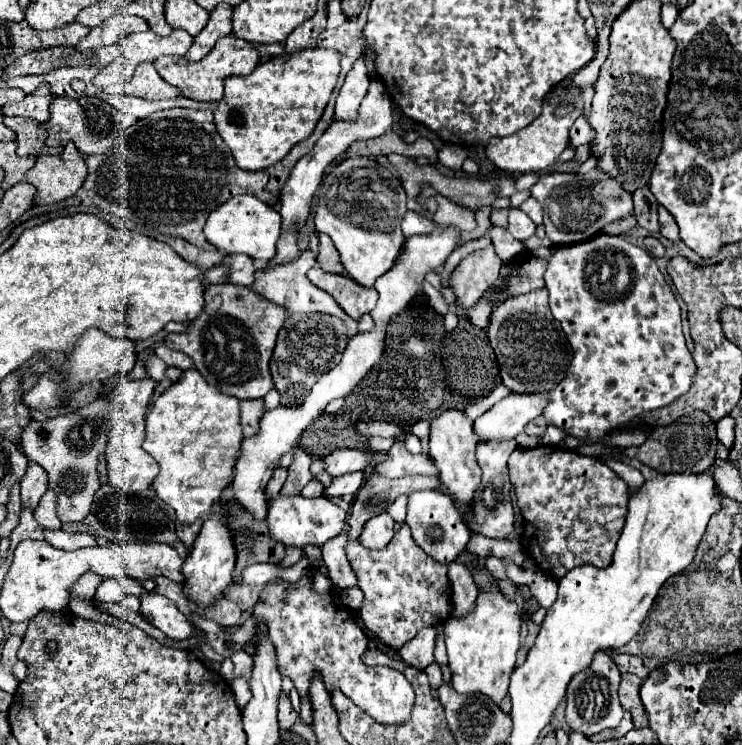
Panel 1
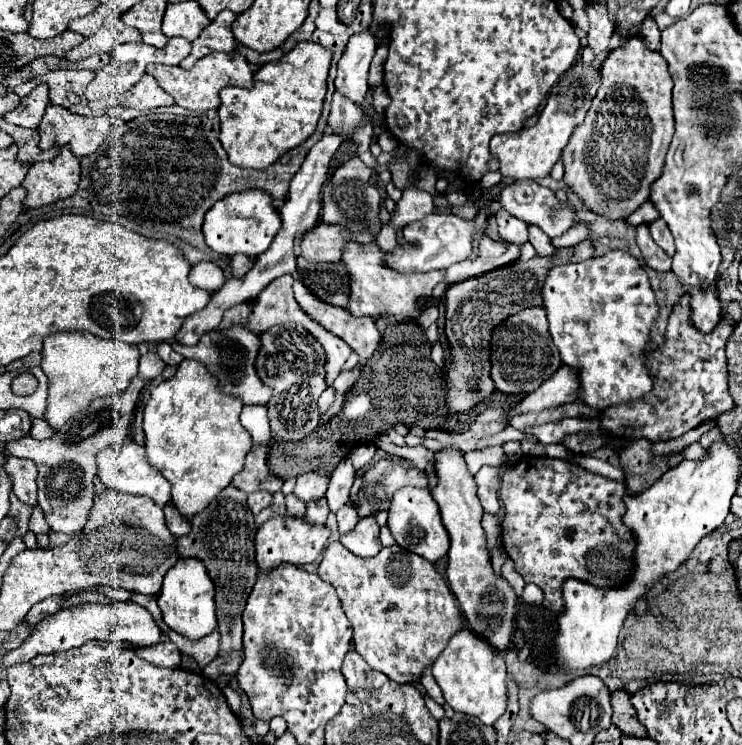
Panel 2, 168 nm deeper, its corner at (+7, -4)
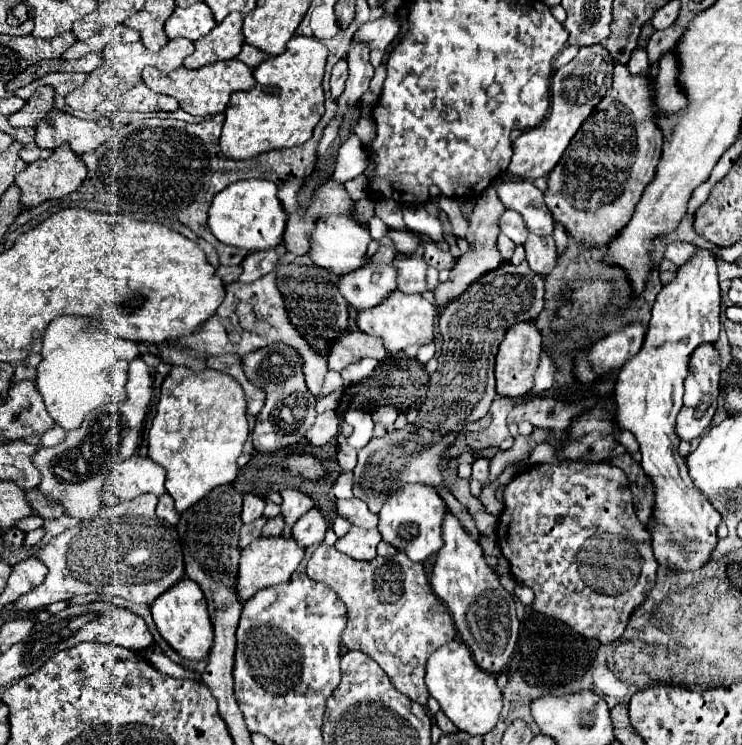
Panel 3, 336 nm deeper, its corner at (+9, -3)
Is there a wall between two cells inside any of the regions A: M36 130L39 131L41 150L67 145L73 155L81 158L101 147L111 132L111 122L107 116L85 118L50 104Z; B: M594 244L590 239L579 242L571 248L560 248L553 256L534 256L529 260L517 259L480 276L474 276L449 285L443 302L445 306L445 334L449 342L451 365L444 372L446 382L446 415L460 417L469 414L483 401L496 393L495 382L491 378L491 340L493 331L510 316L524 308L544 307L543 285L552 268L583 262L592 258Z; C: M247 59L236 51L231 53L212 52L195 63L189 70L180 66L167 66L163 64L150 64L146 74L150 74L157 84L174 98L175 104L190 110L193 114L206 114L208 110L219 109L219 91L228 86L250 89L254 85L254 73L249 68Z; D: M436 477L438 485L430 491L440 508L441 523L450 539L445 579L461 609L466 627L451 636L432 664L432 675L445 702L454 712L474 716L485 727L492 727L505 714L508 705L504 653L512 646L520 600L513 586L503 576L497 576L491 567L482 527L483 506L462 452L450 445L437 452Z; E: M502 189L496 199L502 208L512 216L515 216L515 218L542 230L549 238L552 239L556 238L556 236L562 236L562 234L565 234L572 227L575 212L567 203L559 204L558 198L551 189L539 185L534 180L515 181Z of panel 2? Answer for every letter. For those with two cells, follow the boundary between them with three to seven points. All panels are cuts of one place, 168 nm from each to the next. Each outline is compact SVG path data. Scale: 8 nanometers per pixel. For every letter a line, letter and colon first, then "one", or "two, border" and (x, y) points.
A: one
B: one
C: one
D: two, border (466, 626), (494, 649), (503, 653)
E: one

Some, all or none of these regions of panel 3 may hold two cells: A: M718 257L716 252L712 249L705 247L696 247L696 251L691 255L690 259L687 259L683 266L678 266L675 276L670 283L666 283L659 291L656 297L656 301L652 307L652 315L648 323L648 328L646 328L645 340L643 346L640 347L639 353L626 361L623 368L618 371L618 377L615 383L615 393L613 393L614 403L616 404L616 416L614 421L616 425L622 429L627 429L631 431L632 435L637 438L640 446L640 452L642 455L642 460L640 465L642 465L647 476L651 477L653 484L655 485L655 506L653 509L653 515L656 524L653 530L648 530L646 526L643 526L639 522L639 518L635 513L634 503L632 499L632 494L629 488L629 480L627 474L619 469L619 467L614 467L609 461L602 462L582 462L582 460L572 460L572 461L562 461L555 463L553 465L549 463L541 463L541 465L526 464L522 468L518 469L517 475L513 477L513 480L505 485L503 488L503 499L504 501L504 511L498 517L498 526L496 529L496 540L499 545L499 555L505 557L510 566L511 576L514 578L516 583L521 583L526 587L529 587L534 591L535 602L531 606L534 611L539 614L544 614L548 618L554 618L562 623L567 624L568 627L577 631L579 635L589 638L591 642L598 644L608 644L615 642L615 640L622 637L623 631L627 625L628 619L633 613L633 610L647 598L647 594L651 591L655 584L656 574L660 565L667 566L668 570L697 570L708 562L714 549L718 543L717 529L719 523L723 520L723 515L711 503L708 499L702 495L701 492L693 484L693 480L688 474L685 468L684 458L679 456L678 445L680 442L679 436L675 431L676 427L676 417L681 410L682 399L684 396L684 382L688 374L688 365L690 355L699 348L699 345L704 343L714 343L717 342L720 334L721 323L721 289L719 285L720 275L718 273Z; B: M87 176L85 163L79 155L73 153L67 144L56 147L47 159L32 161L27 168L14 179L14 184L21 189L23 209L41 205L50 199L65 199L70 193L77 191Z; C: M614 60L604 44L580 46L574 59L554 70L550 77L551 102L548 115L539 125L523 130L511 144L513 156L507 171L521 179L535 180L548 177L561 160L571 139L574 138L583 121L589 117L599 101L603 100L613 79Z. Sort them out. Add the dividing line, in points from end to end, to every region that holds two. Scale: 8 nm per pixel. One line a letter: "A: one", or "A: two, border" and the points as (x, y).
A: two, border (651, 530), (651, 549), (654, 558), (660, 564)
B: one
C: one

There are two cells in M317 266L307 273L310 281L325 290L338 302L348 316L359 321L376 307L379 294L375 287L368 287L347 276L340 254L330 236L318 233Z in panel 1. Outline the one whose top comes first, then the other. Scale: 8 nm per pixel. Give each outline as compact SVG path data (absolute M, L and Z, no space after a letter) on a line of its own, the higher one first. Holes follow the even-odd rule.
M318 233L318 238L317 265L328 273L345 274L344 264L330 236Z
M317 265L309 270L307 276L315 286L328 292L356 321L376 307L379 294L375 287L359 284L346 273L328 273Z

